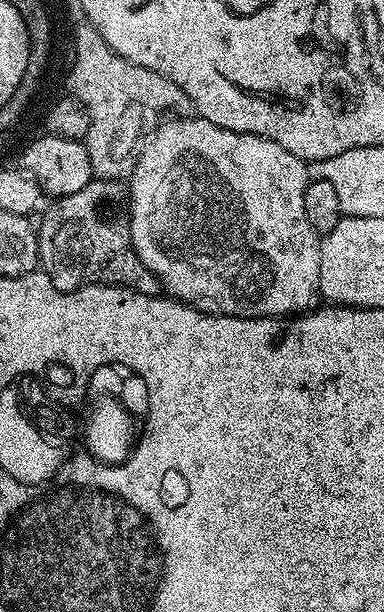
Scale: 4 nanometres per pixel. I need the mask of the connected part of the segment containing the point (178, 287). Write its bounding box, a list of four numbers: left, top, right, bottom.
[126,117,321,319]

